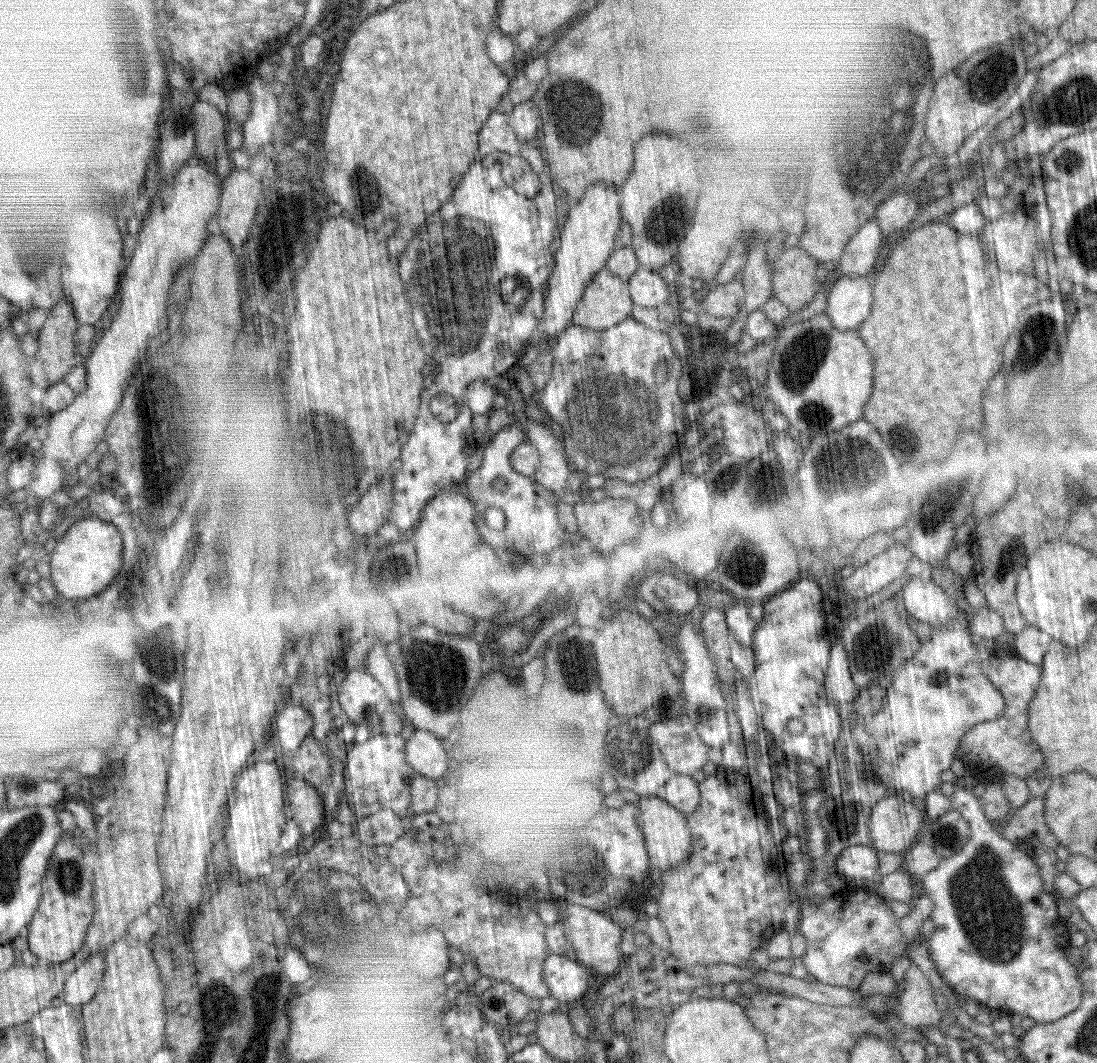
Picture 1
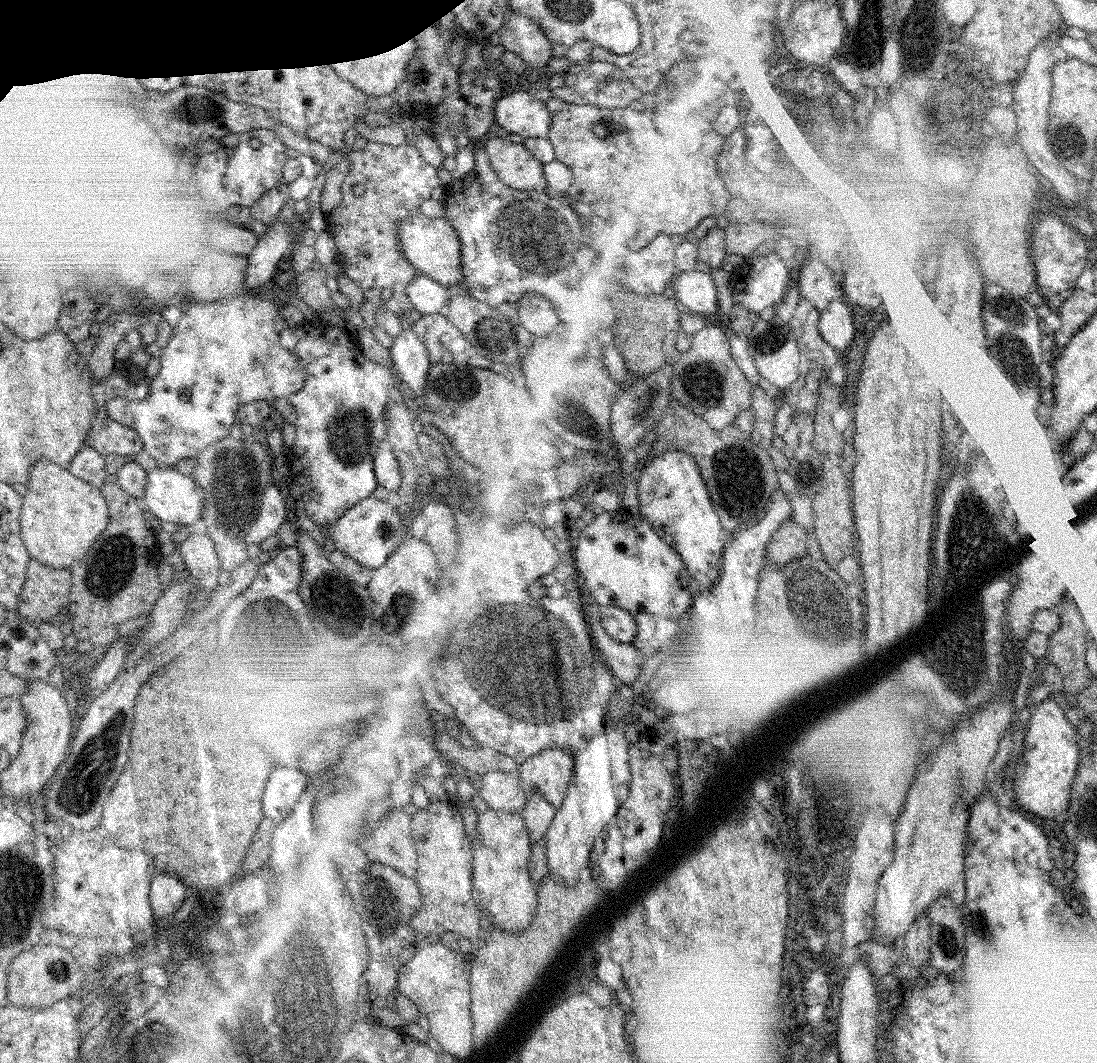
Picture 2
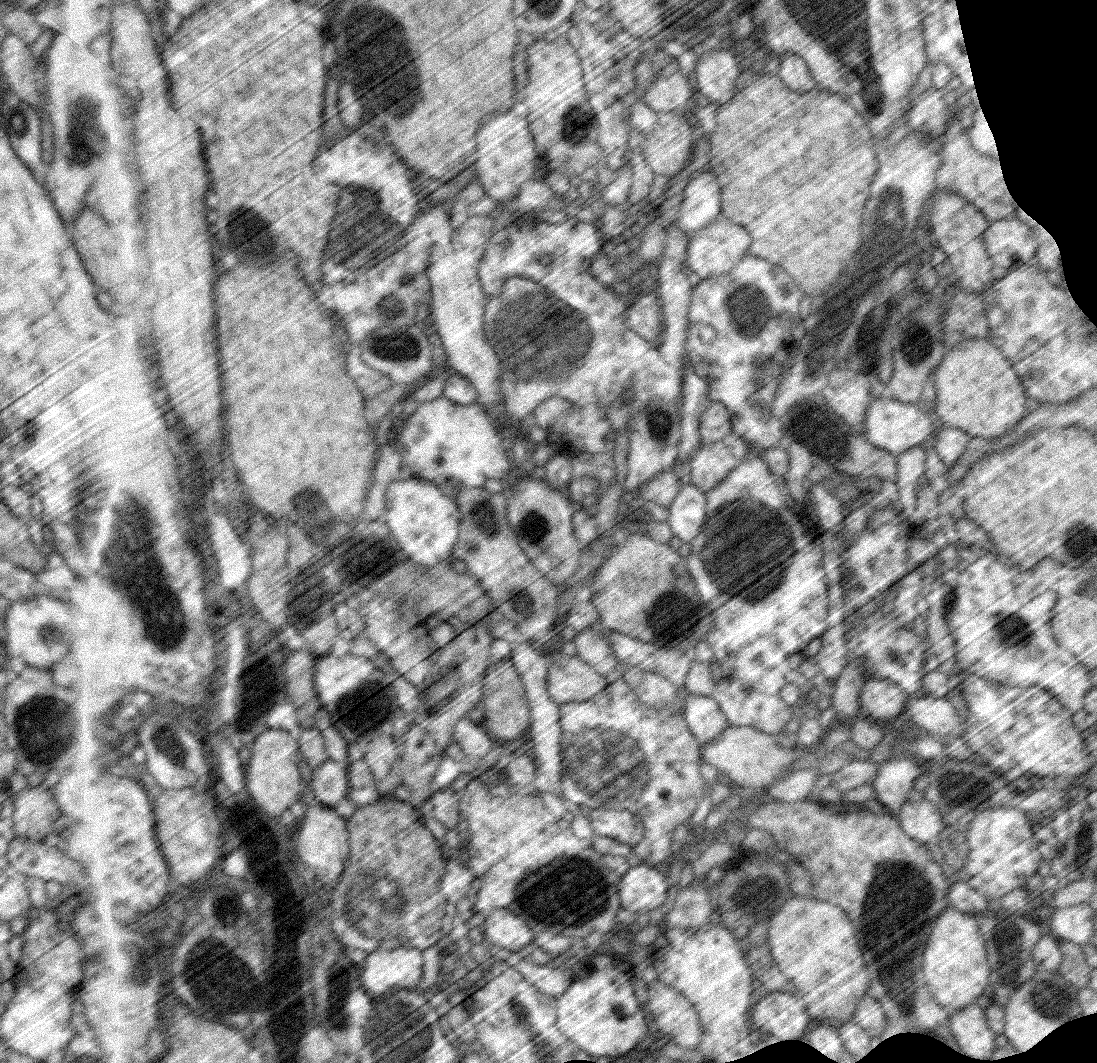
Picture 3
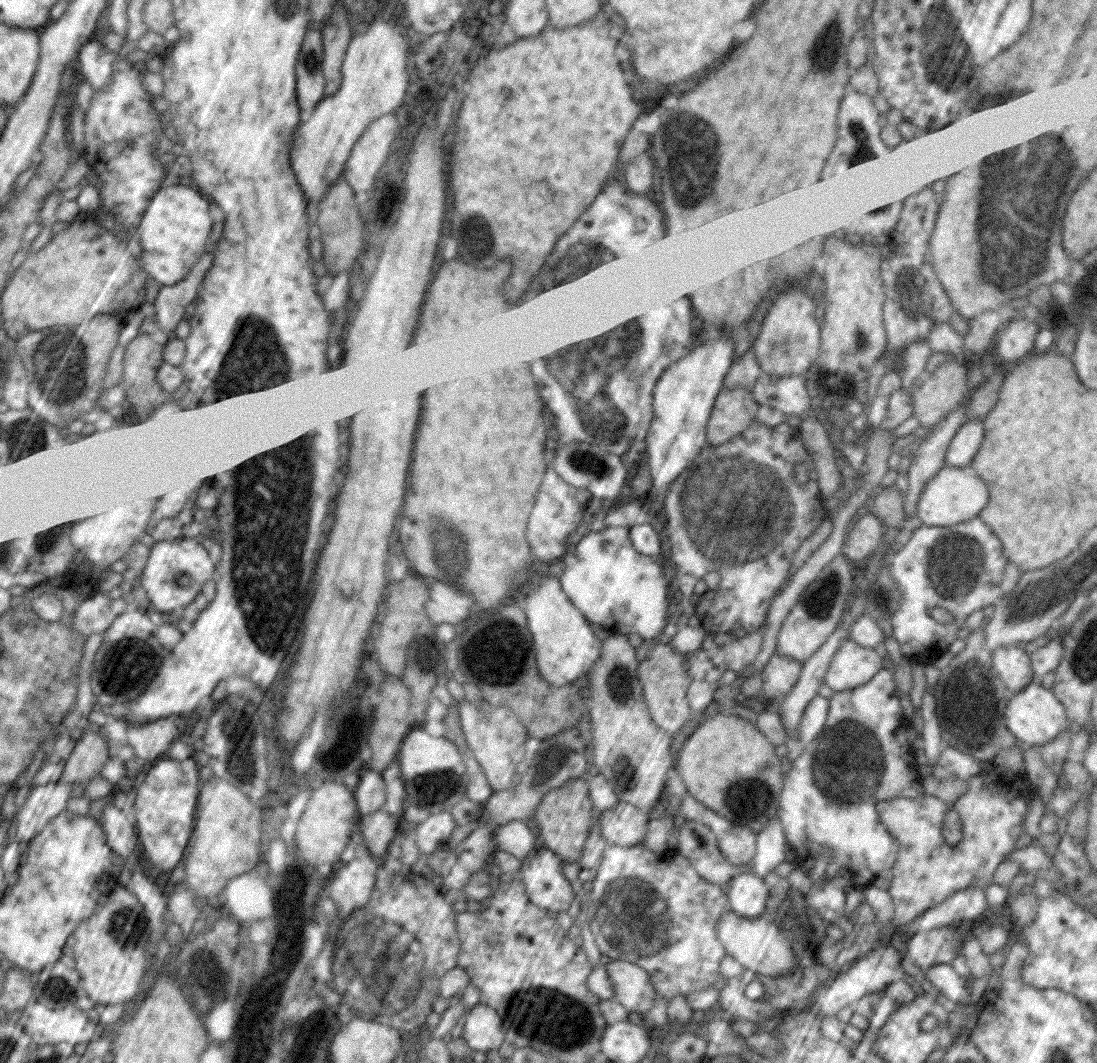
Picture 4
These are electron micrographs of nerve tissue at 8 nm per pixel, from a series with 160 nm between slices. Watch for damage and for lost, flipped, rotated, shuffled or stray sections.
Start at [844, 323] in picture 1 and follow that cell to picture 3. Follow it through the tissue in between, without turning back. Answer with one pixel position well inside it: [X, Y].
[703, 195]

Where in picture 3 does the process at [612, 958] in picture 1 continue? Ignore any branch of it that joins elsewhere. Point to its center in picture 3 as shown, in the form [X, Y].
[624, 828]

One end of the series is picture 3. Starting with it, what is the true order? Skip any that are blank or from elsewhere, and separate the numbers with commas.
3, 4, 2, 1

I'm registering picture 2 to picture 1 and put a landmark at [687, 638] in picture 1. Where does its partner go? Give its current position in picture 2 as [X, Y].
[444, 463]

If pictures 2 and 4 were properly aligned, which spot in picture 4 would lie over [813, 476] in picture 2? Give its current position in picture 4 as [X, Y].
[415, 643]

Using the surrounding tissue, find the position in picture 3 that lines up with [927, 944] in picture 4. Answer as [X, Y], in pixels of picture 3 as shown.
[878, 679]

